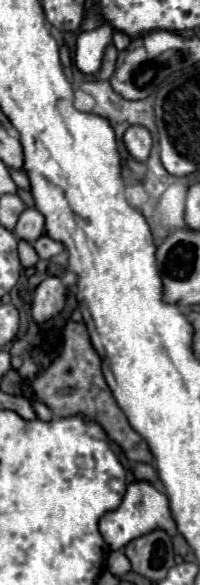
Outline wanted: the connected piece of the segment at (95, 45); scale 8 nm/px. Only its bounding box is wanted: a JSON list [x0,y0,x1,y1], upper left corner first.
[76,23,112,75]

